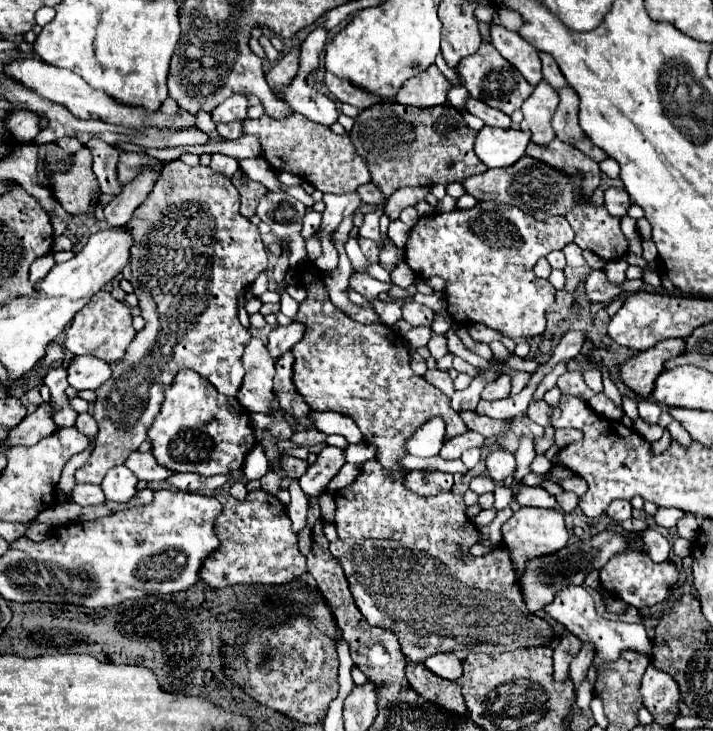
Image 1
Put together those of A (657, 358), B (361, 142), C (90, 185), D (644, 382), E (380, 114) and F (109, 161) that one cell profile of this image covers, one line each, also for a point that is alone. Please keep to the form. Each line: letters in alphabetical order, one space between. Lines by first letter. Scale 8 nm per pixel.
A D
B E
C
F

